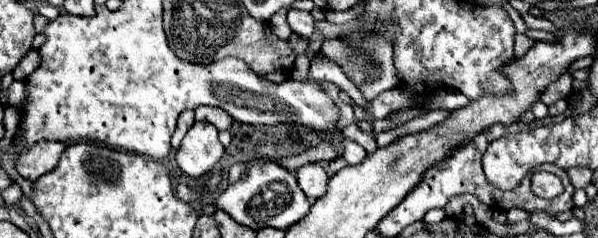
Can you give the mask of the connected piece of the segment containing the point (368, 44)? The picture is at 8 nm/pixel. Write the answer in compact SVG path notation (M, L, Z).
M371 33L369 37L363 37L363 41L359 45L347 43L345 39L331 39L331 41L323 43L321 51L343 69L343 73L357 85L357 89L361 91L361 95L365 97L367 103L373 101L379 93L401 85L395 63L393 63L393 43L387 37L381 37L381 35L375 37Z

